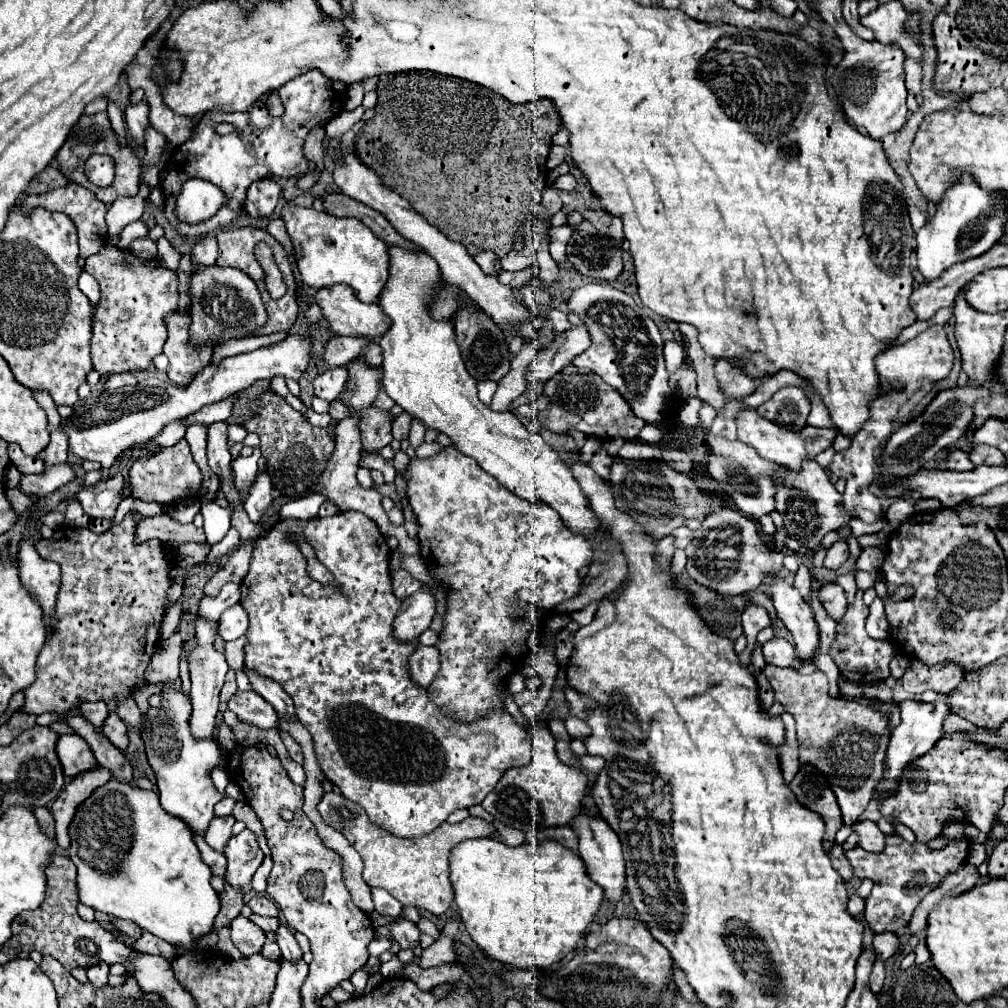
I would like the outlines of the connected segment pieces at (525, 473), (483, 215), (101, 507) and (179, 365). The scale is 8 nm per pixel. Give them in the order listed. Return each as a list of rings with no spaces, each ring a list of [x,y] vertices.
[[[389,246],[389,254],[391,254],[391,276],[389,276],[389,284],[385,286],[379,298],[379,306],[393,320],[393,326],[383,334],[379,342],[383,348],[383,366],[381,366],[383,378],[381,380],[383,380],[387,396],[395,400],[395,404],[399,404],[407,414],[417,418],[425,428],[437,430],[449,436],[453,446],[461,454],[473,458],[487,474],[497,478],[497,482],[505,486],[509,492],[531,502],[549,504],[553,510],[559,512],[563,524],[571,532],[583,536],[587,542],[593,542],[599,530],[599,518],[591,510],[589,498],[581,490],[579,482],[571,474],[571,468],[567,468],[561,454],[551,444],[547,444],[541,436],[529,434],[527,428],[521,424],[521,420],[513,412],[495,412],[477,398],[475,380],[465,370],[463,358],[459,356],[459,346],[455,344],[453,324],[449,320],[439,322],[431,318],[429,304],[441,286],[441,280],[439,280],[441,274],[435,260],[431,260],[431,256],[425,252],[417,254],[417,252],[403,250],[399,246]]]
[[[433,72],[383,74],[383,76],[379,76],[379,84],[377,84],[375,116],[369,122],[365,122],[359,136],[355,138],[355,154],[367,168],[371,168],[379,176],[379,180],[385,188],[403,196],[415,208],[415,212],[419,212],[431,226],[439,228],[451,240],[465,244],[465,248],[469,250],[471,256],[477,254],[479,250],[491,250],[499,258],[503,258],[505,254],[509,254],[509,250],[513,250],[515,240],[521,238],[519,226],[527,220],[529,212],[535,206],[539,206],[539,202],[541,202],[541,192],[545,188],[545,178],[547,178],[545,162],[547,162],[547,156],[551,150],[551,138],[559,128],[561,128],[559,114],[555,112],[555,106],[551,104],[551,100],[511,104],[511,102],[503,100],[503,96],[487,92],[487,88],[479,88],[479,84],[471,84],[471,82],[453,78],[453,76],[441,76],[441,74],[433,74]]]
[[[121,474],[111,476],[109,480],[99,480],[91,488],[81,488],[77,500],[83,510],[95,518],[113,518],[119,502],[123,500],[125,478]]]
[[[173,312],[171,316],[167,316],[169,340],[165,342],[163,352],[169,358],[169,366],[165,372],[177,386],[191,384],[195,372],[199,372],[203,364],[211,362],[211,354],[215,348],[215,344],[211,342],[193,346],[189,338],[189,326],[189,312]]]

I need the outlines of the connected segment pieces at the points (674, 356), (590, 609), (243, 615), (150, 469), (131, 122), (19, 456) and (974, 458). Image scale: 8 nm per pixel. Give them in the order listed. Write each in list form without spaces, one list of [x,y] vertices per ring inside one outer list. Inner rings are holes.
[[[675,340],[665,342],[663,354],[665,354],[665,364],[667,364],[669,372],[675,372],[685,362],[685,348],[683,348],[683,344],[679,344]]]
[[[598,601],[592,602],[585,608],[571,613],[571,620],[575,620],[580,626],[591,623],[597,611]]]
[[[241,604],[227,608],[219,618],[219,632],[223,640],[235,640],[243,636],[247,628],[249,628],[249,618],[247,612],[241,608]]]
[[[181,440],[179,444],[171,446],[171,448],[163,448],[151,456],[143,456],[139,458],[131,472],[129,472],[129,484],[131,484],[131,496],[139,498],[143,502],[161,502],[161,504],[171,504],[175,500],[183,500],[183,498],[191,498],[195,496],[193,490],[197,490],[197,498],[199,498],[199,484],[201,484],[201,472],[199,466],[193,464],[191,458],[191,450],[189,444],[185,440]]]
[[[127,102],[125,120],[127,120],[127,128],[129,128],[131,140],[141,146],[141,144],[143,144],[143,128],[145,128],[147,122],[149,122],[147,102],[137,102],[137,104]]]
[[[9,444],[9,458],[13,466],[23,474],[39,474],[43,472],[43,460],[39,456],[27,456],[17,444]]]
[[[975,446],[969,454],[971,462],[981,466],[1003,466],[1005,460],[1003,460],[1003,454],[997,450],[997,448],[991,448],[991,446]]]

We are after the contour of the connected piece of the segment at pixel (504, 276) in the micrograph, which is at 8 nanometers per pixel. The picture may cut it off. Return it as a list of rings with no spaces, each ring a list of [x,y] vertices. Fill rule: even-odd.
[[[533,264],[533,266],[525,268],[525,270],[519,270],[519,272],[501,272],[497,278],[499,278],[501,284],[507,284],[507,286],[511,286],[511,288],[521,288],[521,286],[527,284],[537,272],[539,272],[539,268],[537,268],[537,264]]]

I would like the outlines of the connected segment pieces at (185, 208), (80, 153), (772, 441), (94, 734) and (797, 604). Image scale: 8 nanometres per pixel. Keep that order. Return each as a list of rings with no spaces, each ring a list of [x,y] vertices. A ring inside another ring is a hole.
[[[187,180],[183,184],[177,214],[183,222],[203,222],[223,204],[223,192],[205,180]]]
[[[99,112],[99,114],[93,114],[93,116],[81,116],[79,122],[75,124],[75,128],[69,130],[69,136],[65,140],[65,144],[61,146],[61,150],[57,152],[57,164],[59,164],[59,170],[71,180],[71,182],[77,182],[77,184],[85,184],[85,188],[91,188],[95,192],[95,196],[103,202],[103,204],[111,204],[115,198],[119,196],[135,196],[139,192],[139,168],[141,168],[141,160],[137,158],[137,154],[129,148],[129,146],[119,146],[119,140],[117,140],[117,134],[113,132],[111,124],[109,124],[109,118],[107,118],[107,112]],[[95,152],[105,152],[109,154],[115,162],[117,162],[117,170],[121,172],[121,176],[125,176],[125,180],[115,180],[109,188],[99,188],[99,186],[93,186],[93,182],[87,180],[85,172],[83,172],[83,158],[89,158],[89,154],[95,154]]]
[[[743,410],[739,414],[737,434],[739,434],[739,440],[743,440],[745,444],[751,444],[763,458],[777,462],[791,470],[801,470],[803,460],[813,460],[819,452],[833,446],[835,436],[837,436],[833,428],[815,428],[815,426],[805,426],[799,432],[787,432],[787,428],[779,428],[777,424],[771,424],[769,420],[755,416],[755,410]]]
[[[67,714],[67,724],[89,744],[91,752],[95,754],[95,760],[103,768],[107,768],[115,780],[131,782],[133,770],[125,760],[123,752],[115,750],[115,746],[101,732],[97,732],[93,724],[89,724],[83,716],[73,716],[73,714]]]
[[[767,576],[763,588],[771,592],[779,620],[795,638],[795,652],[801,664],[813,662],[819,650],[819,628],[807,600],[779,576]]]

